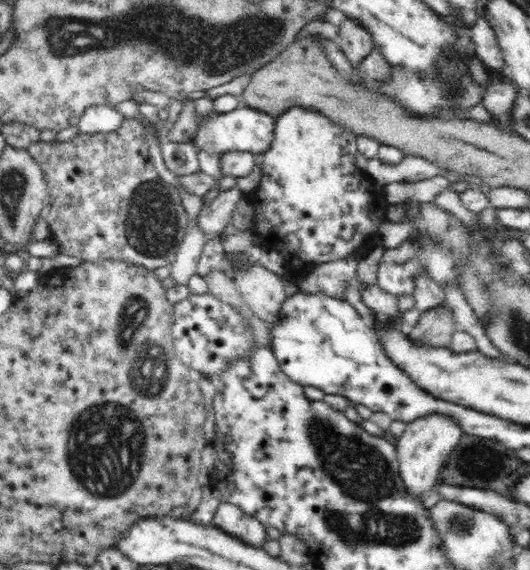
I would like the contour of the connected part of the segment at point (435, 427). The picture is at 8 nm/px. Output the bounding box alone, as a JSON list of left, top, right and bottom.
[396,412,464,496]

